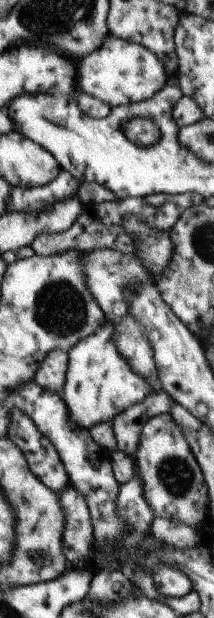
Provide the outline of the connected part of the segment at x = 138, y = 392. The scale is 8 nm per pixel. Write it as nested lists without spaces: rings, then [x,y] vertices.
[[[104,321],[98,329],[67,352],[69,362],[60,394],[69,409],[71,420],[79,427],[89,430],[97,423],[111,422],[118,414],[130,406],[142,403],[153,394],[151,383],[136,373],[121,356],[115,341],[116,332],[116,323]]]

